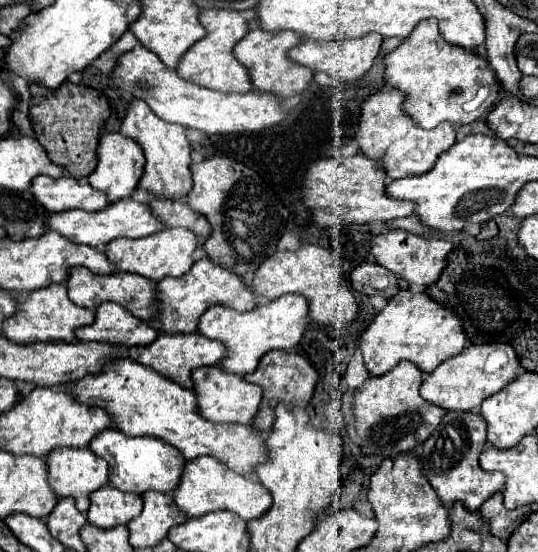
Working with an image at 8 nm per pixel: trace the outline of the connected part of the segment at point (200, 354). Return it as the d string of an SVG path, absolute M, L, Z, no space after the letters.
M198 332L174 334L174 336L172 334L160 334L148 346L132 346L132 348L128 348L128 356L132 360L136 360L138 364L144 364L144 366L156 370L158 374L162 374L164 378L180 384L182 388L192 388L192 380L190 380L192 370L200 368L200 366L220 364L220 360L224 358L224 344L216 342L216 340L208 340Z

